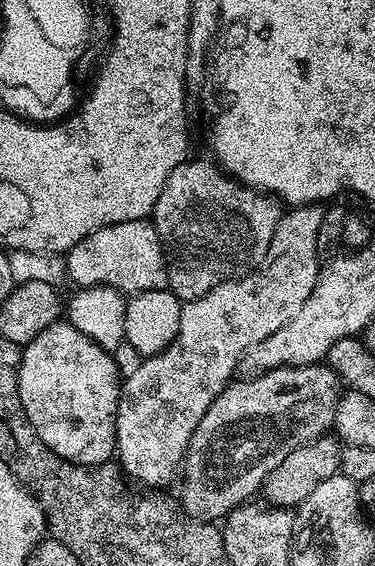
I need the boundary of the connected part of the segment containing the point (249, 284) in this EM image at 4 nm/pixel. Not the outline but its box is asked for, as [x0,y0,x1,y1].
[116,206,324,488]

